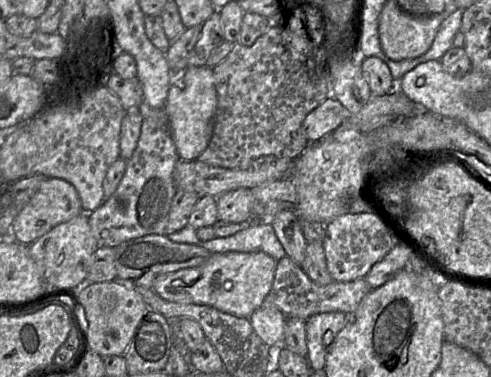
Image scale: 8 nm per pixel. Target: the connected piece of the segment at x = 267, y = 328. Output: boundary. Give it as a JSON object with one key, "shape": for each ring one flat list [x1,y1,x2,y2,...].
{"shape":[[261,306,248,319,267,347,276,350,283,345,286,317,278,308]]}

